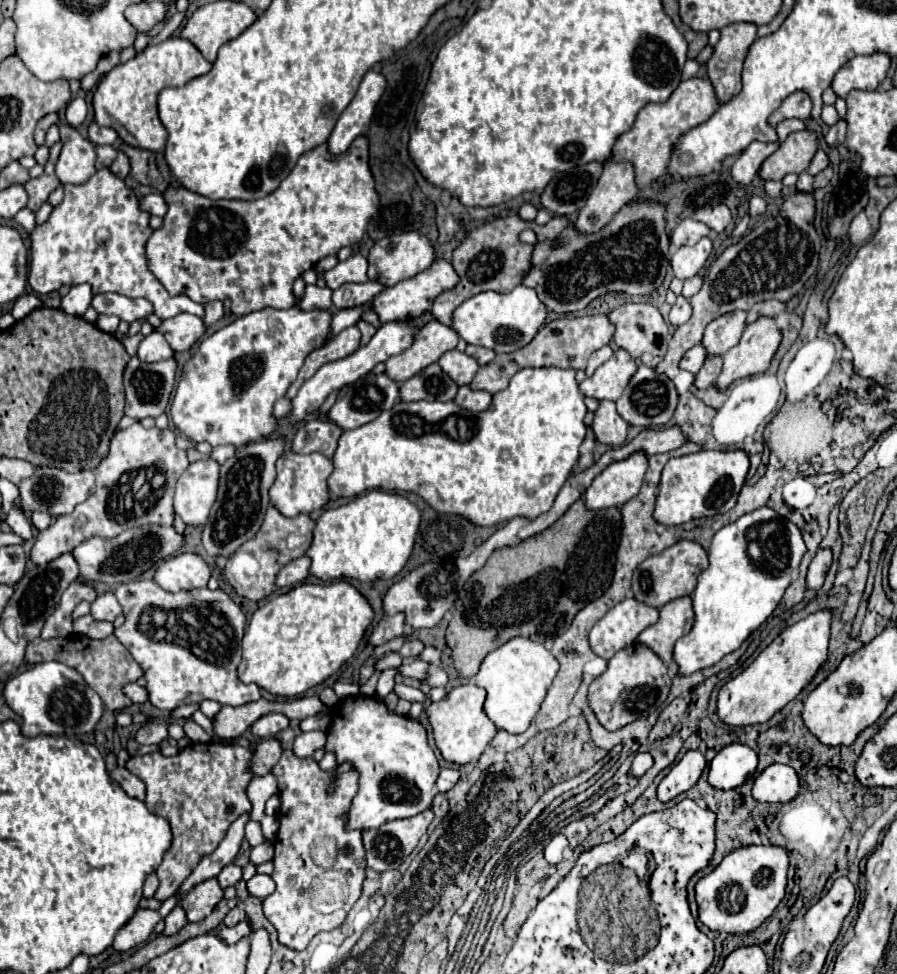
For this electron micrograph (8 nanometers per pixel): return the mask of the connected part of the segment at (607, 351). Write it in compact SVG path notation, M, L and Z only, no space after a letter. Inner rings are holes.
M604 346L604 348L596 350L596 352L590 356L590 360L588 360L586 376L592 376L592 374L594 374L594 370L596 370L598 366L602 366L610 356L612 356L612 348L610 348L610 346Z

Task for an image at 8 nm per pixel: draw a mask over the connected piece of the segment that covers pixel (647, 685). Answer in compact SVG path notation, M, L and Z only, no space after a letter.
M638 642L638 646L632 646L630 650L624 648L608 660L606 672L588 688L588 704L606 730L618 730L638 718L646 718L662 706L670 692L670 684L672 678L668 676L666 664L650 648Z

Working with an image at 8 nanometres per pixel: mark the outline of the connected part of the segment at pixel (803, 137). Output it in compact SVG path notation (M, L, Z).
M814 130L794 132L778 146L778 150L764 160L760 176L764 180L782 180L786 174L800 174L808 168L818 150L818 134Z

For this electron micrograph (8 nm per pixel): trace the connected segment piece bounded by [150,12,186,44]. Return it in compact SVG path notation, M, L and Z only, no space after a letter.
M177 12L172 15L166 22L166 28L154 38L154 40L150 40L150 44L158 44L158 42L164 42L164 40L168 40L172 34L174 34L174 30L177 30L181 25L182 21L185 18L186 12Z

